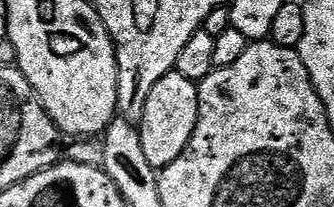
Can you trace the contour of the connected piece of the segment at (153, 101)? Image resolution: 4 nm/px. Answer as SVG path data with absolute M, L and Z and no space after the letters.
M174 70L155 82L151 95L147 97L147 106L143 106L139 125L143 154L147 154L147 162L151 162L153 168L160 170L171 166L171 162L183 154L187 142L191 142L193 137L198 110L199 98L194 81L183 78L183 74Z

